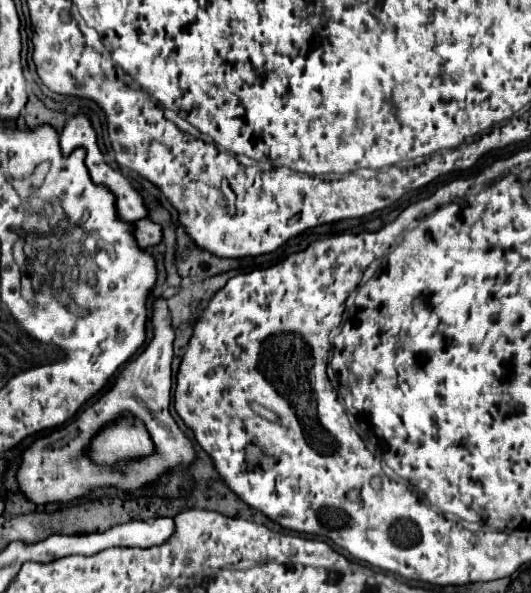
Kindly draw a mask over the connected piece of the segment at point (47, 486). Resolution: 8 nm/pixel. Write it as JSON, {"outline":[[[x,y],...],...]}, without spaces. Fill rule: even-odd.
{"outline":[[[162,299],[154,305],[154,339],[150,345],[130,361],[124,371],[118,375],[114,387],[104,393],[92,407],[76,415],[70,423],[62,429],[52,431],[46,437],[36,439],[22,455],[22,465],[18,471],[20,489],[26,497],[38,505],[52,503],[52,501],[72,501],[94,487],[112,485],[122,491],[134,491],[142,485],[158,481],[166,471],[172,471],[176,465],[182,467],[190,465],[196,455],[190,439],[178,429],[176,421],[172,419],[170,407],[170,385],[172,385],[172,341],[174,333],[170,329],[170,315],[162,305]],[[132,415],[140,419],[144,427],[150,431],[150,439],[156,447],[156,455],[148,455],[148,459],[124,459],[118,465],[96,463],[90,457],[90,443],[108,423],[116,423],[116,419]]]}

